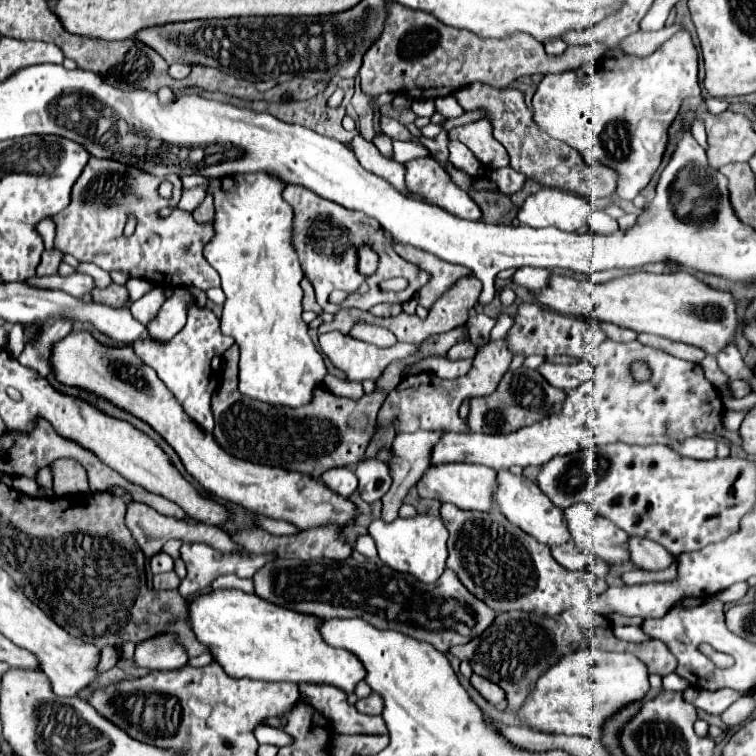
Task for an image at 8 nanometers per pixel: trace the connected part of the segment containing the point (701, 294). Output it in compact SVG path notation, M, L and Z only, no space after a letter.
M685 271L661 275L633 273L607 283L575 281L571 277L551 275L549 285L543 291L537 291L535 297L557 313L607 321L637 333L681 341L699 347L709 355L717 355L731 345L735 341L735 331L741 325L731 293L713 289Z

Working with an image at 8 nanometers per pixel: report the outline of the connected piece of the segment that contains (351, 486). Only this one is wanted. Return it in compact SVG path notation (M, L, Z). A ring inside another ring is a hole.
M351 467L329 469L321 475L321 479L329 489L333 489L335 493L339 493L343 497L349 497L357 489L357 477L355 477L355 471Z

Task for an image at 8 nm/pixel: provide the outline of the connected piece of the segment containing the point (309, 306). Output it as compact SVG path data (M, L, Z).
M303 279L301 285L303 285L303 291L305 291L305 295L303 295L303 309L305 309L305 311L319 313L321 309L319 309L319 305L317 305L317 301L315 301L315 295L313 295L313 289L311 289L311 283L309 283L307 279Z

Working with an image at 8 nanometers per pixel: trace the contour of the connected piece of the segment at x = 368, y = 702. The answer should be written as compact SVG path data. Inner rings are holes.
M371 693L367 699L357 701L357 711L359 713L369 713L369 715L379 715L383 711L383 701L377 693Z

